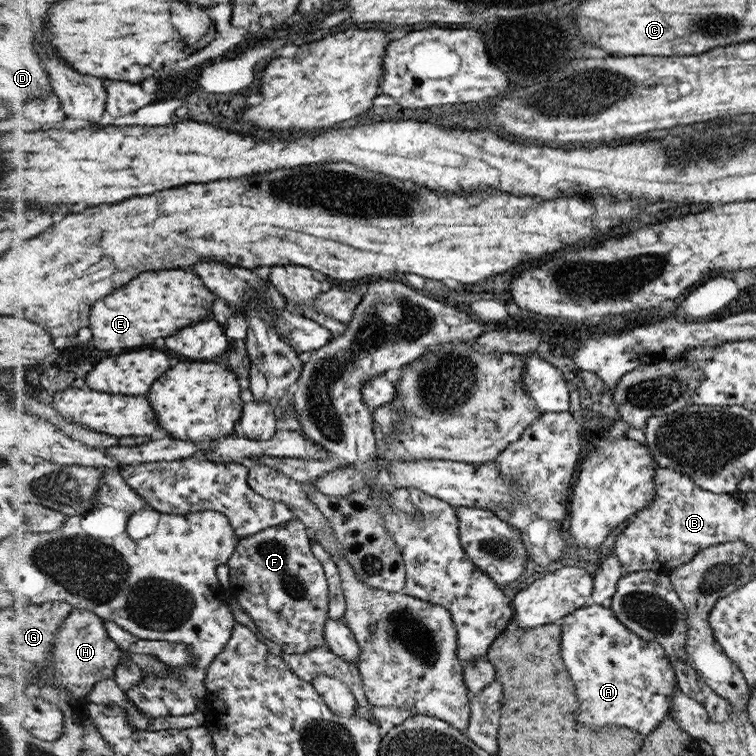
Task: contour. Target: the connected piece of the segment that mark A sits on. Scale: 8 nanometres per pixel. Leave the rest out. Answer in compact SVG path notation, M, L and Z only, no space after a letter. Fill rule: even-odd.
M587 604L559 621L563 630L561 655L569 675L576 684L577 721L595 730L608 725L626 727L648 736L669 715L678 694L676 672L660 643L641 638L622 623L608 605Z

